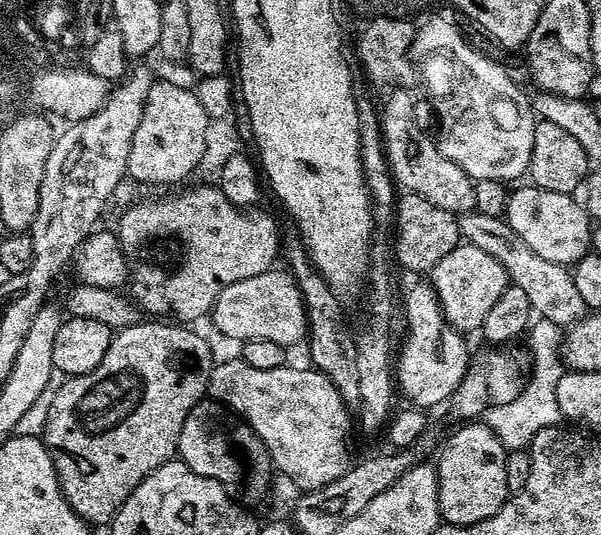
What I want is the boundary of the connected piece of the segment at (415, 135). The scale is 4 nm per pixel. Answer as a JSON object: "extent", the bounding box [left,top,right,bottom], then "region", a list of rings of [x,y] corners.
{"extent":[381,89,476,217],"region":[[[395,89],[389,94],[383,107],[381,125],[392,177],[403,186],[404,192],[425,197],[425,201],[433,201],[437,209],[445,209],[456,217],[475,210],[476,180],[467,175],[461,165],[449,161],[445,153],[439,151],[438,142],[419,128],[412,94],[408,90]]]}

